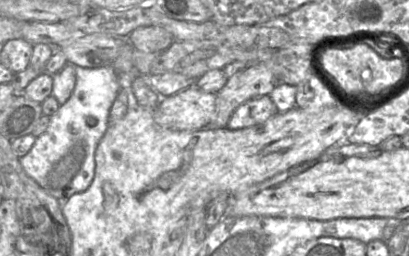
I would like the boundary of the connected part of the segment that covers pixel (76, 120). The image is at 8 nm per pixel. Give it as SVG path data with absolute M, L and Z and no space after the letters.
M75 66L76 84L70 98L54 113L47 130L37 137L31 150L20 158L25 173L61 202L84 192L95 176L95 152L109 126L110 109L122 87L131 90L137 71L117 74L112 66Z

